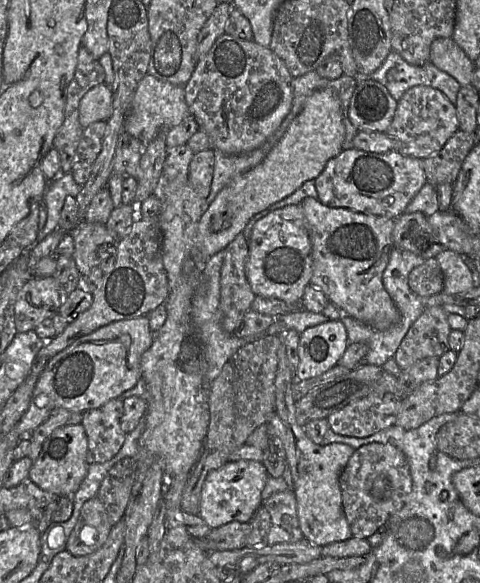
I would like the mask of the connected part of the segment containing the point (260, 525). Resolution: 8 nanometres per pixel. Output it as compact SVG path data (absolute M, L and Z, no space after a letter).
M291 489L277 492L262 501L249 523L251 531L246 547L304 539L298 522L295 493Z

